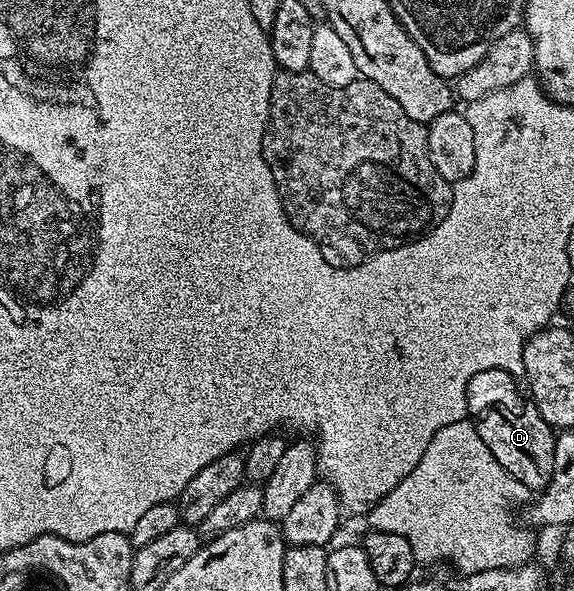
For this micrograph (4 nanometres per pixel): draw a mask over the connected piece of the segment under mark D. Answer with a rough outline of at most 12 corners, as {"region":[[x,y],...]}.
{"region":[[503,399],[474,420],[528,492],[556,473],[556,432],[534,402]]}

